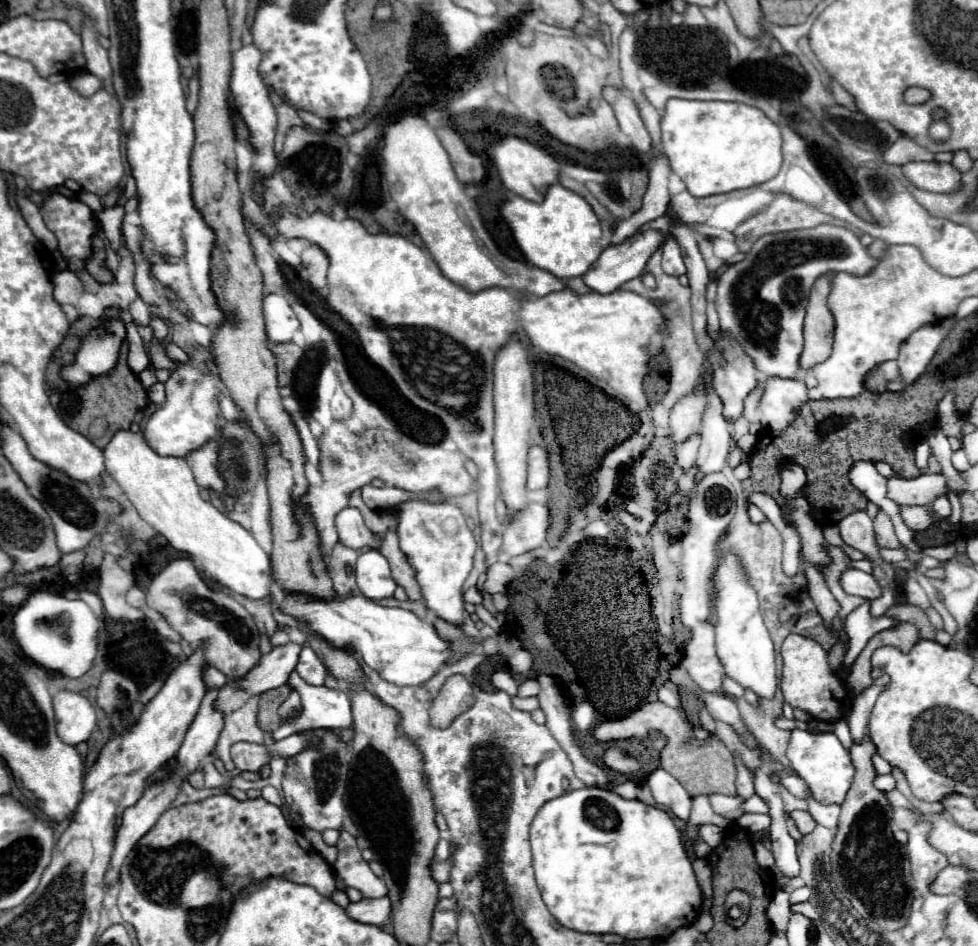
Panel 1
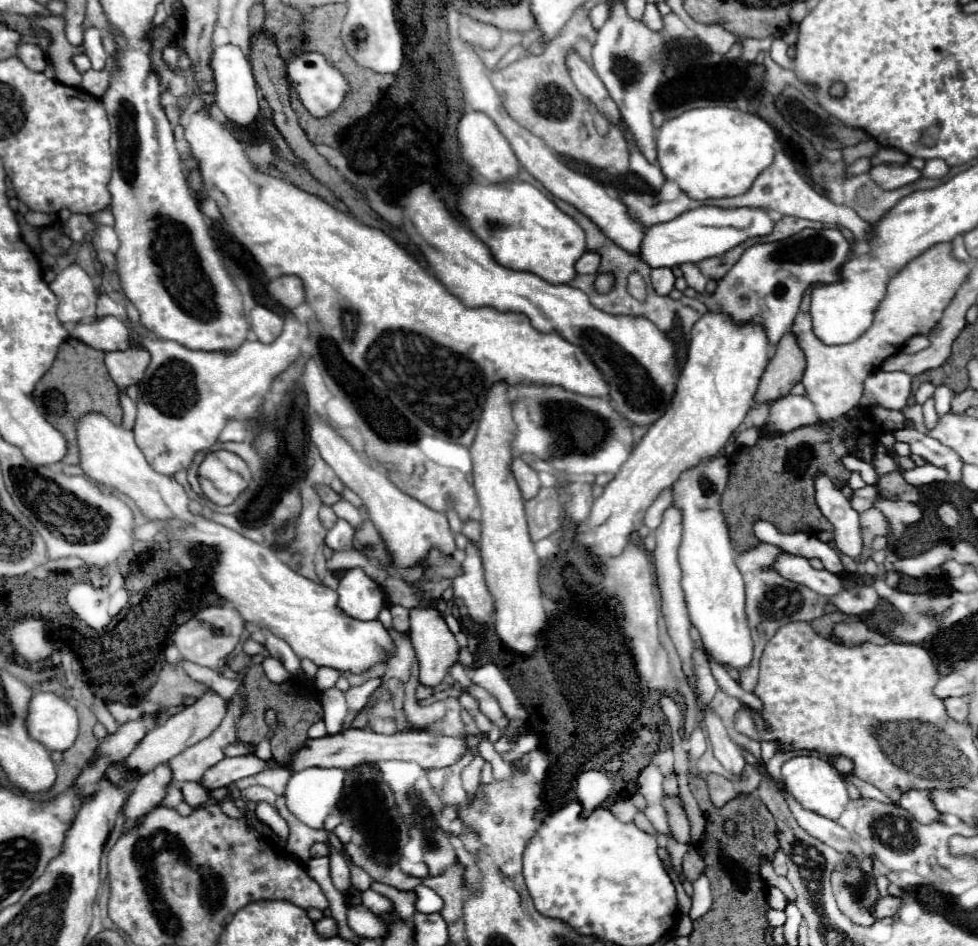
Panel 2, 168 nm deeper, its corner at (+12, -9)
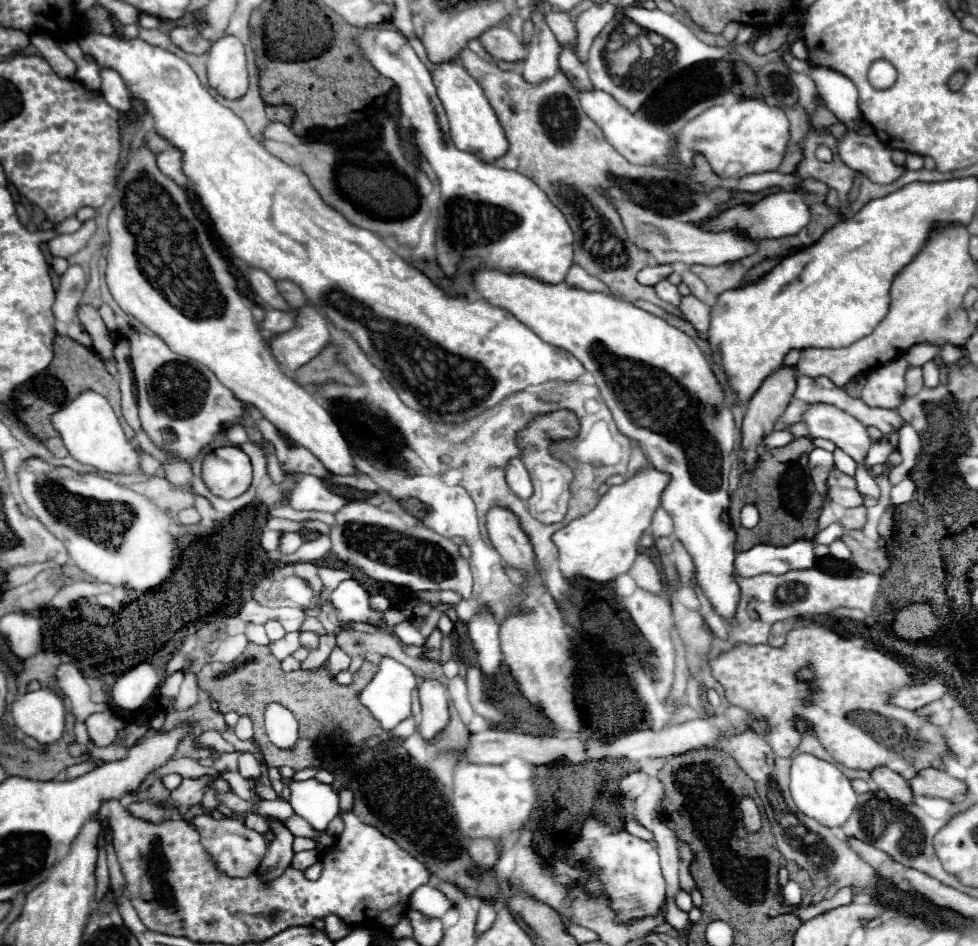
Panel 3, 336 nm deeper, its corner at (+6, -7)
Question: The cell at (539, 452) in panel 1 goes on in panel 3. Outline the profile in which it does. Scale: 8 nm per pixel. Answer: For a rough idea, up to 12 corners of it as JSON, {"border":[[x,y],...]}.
{"border":[[521,458],[507,462],[507,484],[521,500],[531,498]]}

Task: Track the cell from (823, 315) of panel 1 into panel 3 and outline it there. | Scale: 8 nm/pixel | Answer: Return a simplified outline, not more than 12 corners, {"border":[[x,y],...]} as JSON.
{"border":[[793,366],[767,376],[747,404],[741,464],[775,428],[797,388]]}

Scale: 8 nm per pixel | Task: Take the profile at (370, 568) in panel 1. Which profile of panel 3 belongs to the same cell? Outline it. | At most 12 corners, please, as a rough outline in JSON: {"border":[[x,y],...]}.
{"border":[[345,580],[331,592],[343,622],[385,624],[371,608],[369,590],[359,580]]}

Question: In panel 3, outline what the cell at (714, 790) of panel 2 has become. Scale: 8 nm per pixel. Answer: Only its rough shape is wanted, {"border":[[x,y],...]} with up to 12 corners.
{"border":[[743,796],[739,810],[743,828],[755,834],[761,828],[761,814],[753,798]]}

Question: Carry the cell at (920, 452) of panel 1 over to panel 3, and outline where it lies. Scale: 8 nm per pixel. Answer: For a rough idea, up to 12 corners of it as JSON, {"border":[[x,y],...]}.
{"border":[[933,362],[923,366],[927,388],[939,386],[939,368]]}

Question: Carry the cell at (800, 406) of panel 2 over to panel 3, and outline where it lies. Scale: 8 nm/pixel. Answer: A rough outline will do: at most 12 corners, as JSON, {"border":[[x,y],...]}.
{"border":[[811,404],[801,422],[861,464],[867,428],[833,404]]}

